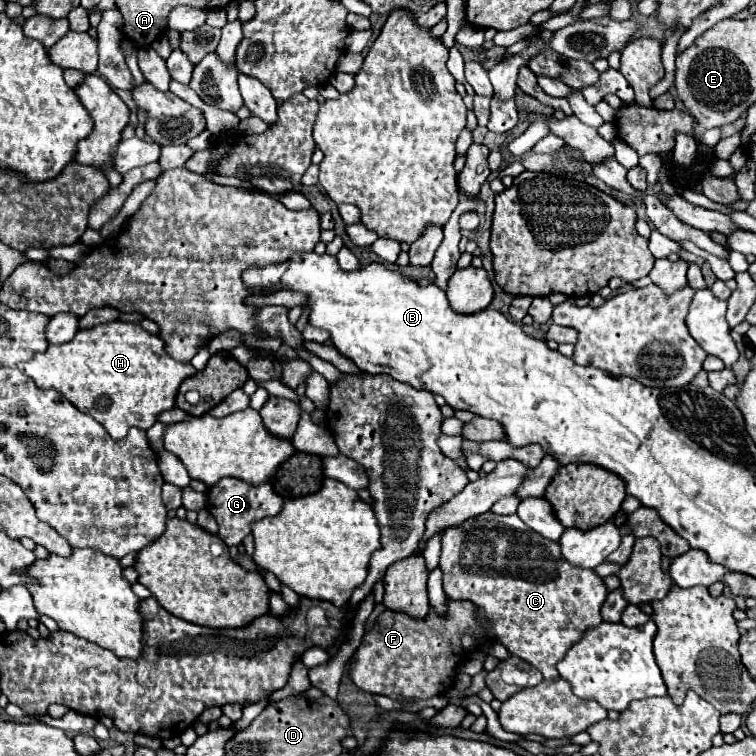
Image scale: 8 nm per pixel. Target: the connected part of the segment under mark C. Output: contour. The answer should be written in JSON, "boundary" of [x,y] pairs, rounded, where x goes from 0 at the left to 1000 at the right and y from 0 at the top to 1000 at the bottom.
{"boundary":[[[646,676],[614,689],[608,697],[590,700],[585,708],[582,753],[590,792],[627,798],[632,803],[630,816],[643,819],[638,827],[640,837],[651,848],[664,851],[677,866],[685,866],[709,882],[720,898],[735,898],[735,877],[780,829],[796,824],[794,803],[804,787],[796,766],[786,755],[754,750],[754,745],[743,739],[738,718],[701,702],[685,681],[664,684]]]}

